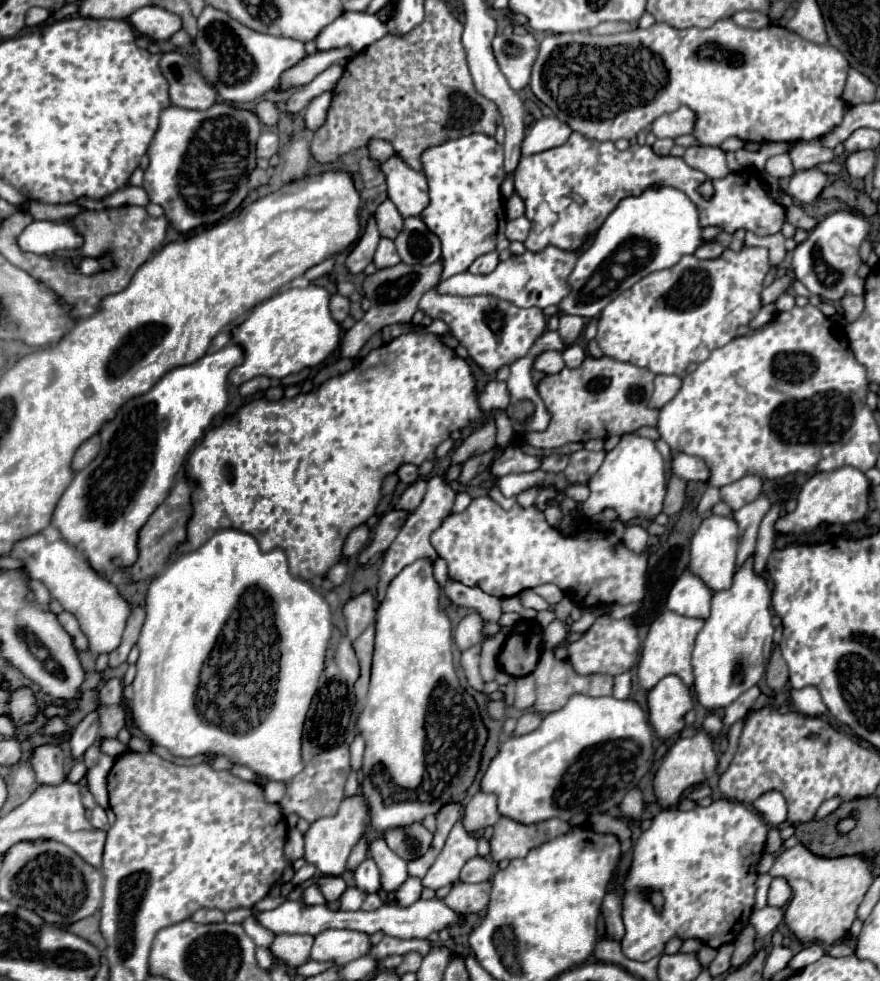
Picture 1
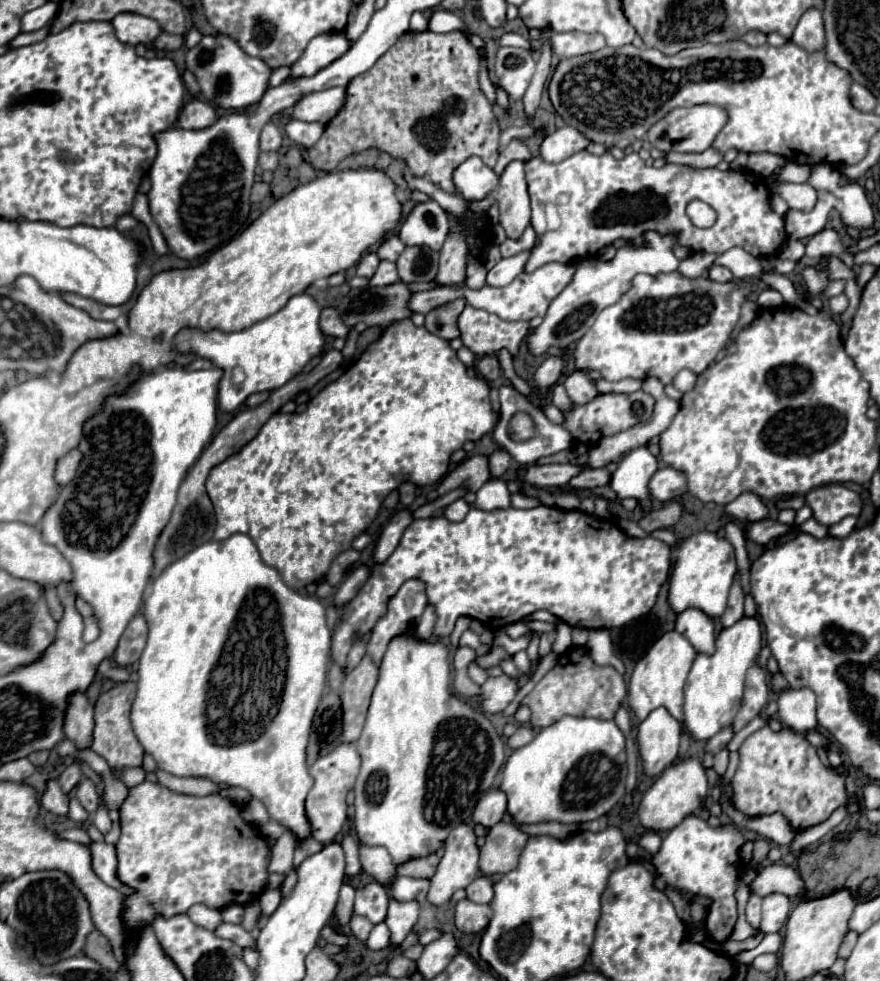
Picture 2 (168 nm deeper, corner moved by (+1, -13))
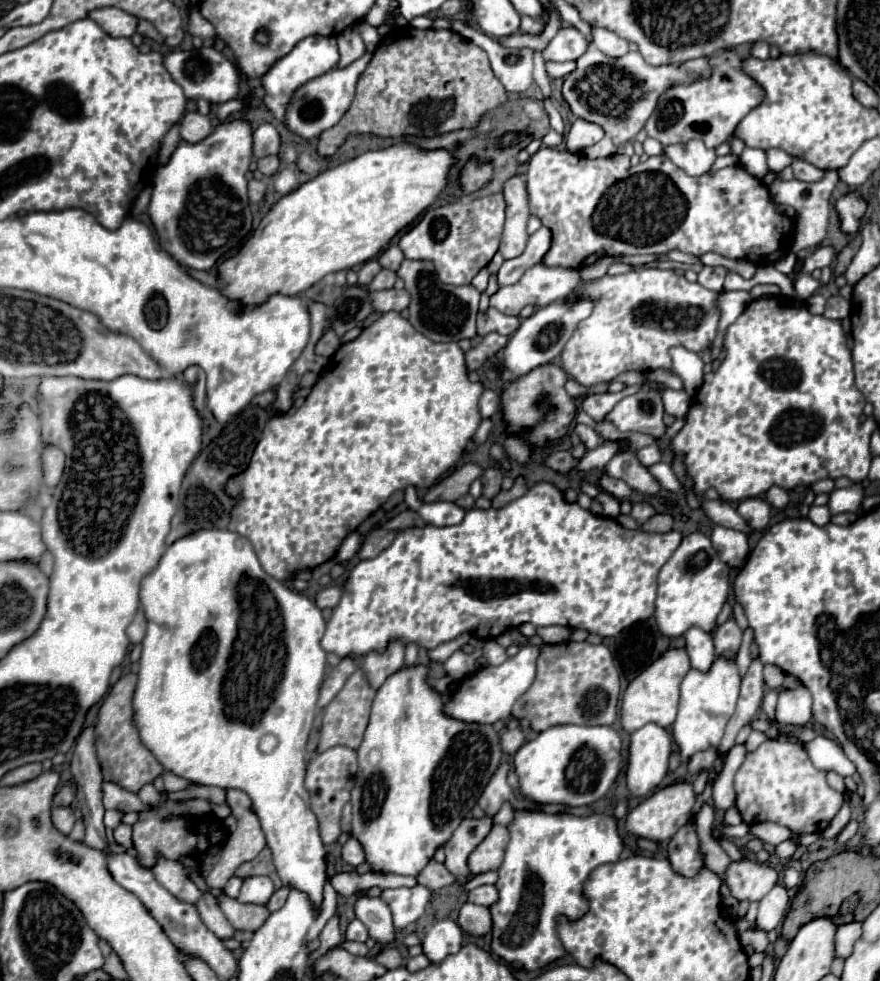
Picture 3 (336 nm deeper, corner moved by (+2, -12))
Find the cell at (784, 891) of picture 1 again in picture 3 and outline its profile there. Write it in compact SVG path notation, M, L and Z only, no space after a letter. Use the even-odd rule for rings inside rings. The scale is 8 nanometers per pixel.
M776 884L762 900L760 900L760 908L758 908L758 918L756 918L756 926L764 932L774 930L778 926L778 922L784 918L786 910L788 910L788 890L780 884Z

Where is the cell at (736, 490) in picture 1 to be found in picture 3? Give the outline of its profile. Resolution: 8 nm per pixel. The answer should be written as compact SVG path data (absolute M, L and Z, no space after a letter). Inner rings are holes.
M746 498L736 510L752 530L764 530L770 522L770 504L764 498Z

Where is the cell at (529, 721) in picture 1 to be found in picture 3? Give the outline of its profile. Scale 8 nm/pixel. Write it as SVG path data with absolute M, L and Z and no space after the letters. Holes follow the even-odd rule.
M520 728L506 730L506 732L500 736L500 744L502 744L502 752L512 756L512 754L524 744L524 734L522 734L522 730L520 730Z

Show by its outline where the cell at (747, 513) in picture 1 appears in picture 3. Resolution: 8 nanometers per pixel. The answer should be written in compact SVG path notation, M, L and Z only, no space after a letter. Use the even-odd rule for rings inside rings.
M734 618L726 620L722 626L716 628L714 632L714 646L716 646L716 654L726 658L726 660L736 660L738 648L742 642L742 630L738 628L738 624L734 622Z

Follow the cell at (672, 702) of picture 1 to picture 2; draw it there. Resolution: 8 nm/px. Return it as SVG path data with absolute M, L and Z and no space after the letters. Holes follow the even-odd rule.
M665 707L653 709L649 717L641 721L637 741L645 773L649 777L659 775L677 759L679 739L681 723L675 717L671 717L671 713Z

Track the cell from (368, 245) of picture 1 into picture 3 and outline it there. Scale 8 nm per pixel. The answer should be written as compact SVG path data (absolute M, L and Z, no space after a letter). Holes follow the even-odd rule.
M368 260L366 264L362 264L362 268L358 270L358 284L360 286L368 286L372 282L372 278L382 270L382 266L378 264L378 260Z

